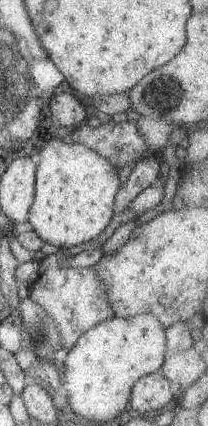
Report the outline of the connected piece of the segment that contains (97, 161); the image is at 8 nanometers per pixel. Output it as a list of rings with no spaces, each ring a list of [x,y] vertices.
[[[59,138],[45,141],[39,155],[41,159],[36,169],[35,195],[33,205],[29,208],[28,219],[33,231],[44,243],[51,243],[59,248],[75,247],[98,238],[113,217],[115,196],[123,185],[119,179],[119,167],[115,167],[109,159],[95,153],[86,145],[66,143]]]

